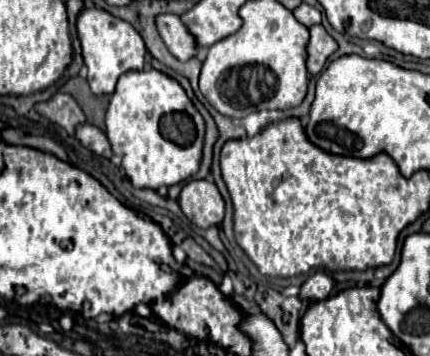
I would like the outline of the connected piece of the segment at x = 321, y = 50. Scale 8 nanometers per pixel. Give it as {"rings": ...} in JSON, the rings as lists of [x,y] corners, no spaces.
{"rings":[[[321,23],[313,25],[311,29],[311,39],[309,39],[309,45],[307,45],[307,69],[309,73],[313,75],[319,75],[321,69],[325,67],[327,59],[339,49],[337,41],[325,31],[325,27]]]}

